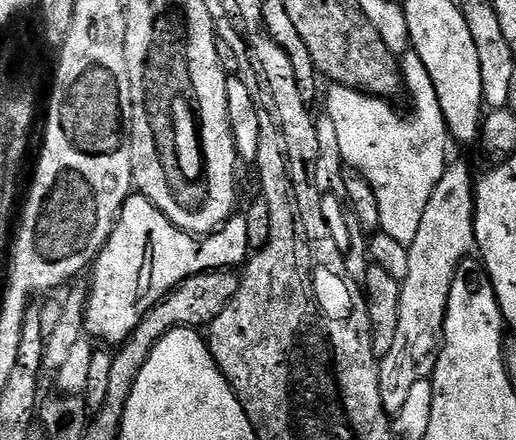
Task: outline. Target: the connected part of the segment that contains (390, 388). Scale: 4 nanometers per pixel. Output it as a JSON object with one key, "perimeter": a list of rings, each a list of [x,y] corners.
{"perimeter":[[[449,163],[444,169],[438,186],[434,186],[434,194],[430,194],[430,202],[426,202],[426,210],[422,213],[422,222],[418,222],[418,234],[414,234],[414,242],[407,245],[408,265],[406,278],[400,286],[400,305],[398,306],[398,334],[394,338],[394,346],[390,354],[380,360],[380,377],[378,390],[382,390],[382,406],[389,417],[396,417],[409,397],[414,382],[427,377],[434,364],[433,356],[442,340],[444,325],[444,307],[448,305],[448,288],[452,285],[452,276],[462,261],[469,259],[476,243],[474,234],[474,218],[472,202],[474,199],[474,175],[464,164]]]}

